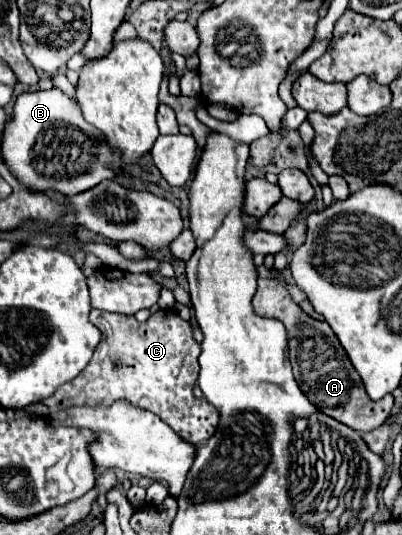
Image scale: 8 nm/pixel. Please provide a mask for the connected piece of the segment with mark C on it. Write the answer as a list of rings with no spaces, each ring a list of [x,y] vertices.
[[[93,309],[91,323],[95,323],[105,335],[95,349],[93,359],[83,373],[79,373],[71,383],[63,383],[55,395],[41,403],[51,411],[61,411],[77,405],[109,405],[115,399],[127,399],[133,405],[159,415],[183,441],[191,445],[201,445],[215,433],[219,411],[205,399],[193,397],[201,343],[193,339],[193,327],[189,321],[181,319],[171,309],[155,311],[145,323],[137,323],[135,317]]]

